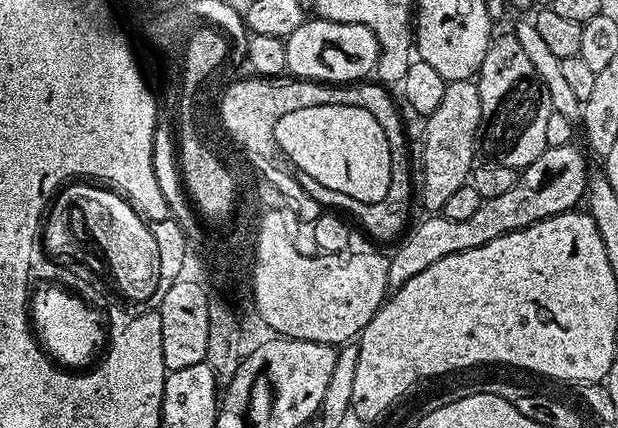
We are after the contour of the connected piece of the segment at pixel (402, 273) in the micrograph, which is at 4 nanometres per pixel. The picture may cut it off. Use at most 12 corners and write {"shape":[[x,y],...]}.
{"shape":[[545,149],[470,219],[428,215],[388,263],[405,285],[585,200],[583,151]]}

